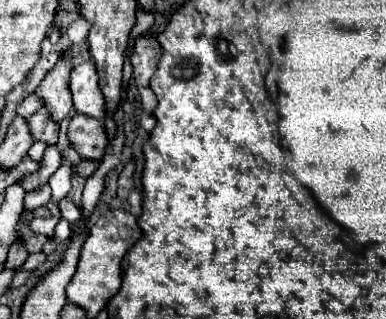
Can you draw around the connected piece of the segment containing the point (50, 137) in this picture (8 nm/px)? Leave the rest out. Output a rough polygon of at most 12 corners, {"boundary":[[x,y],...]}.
{"boundary":[[40,108],[28,120],[34,140],[54,146],[58,128],[48,110]]}

